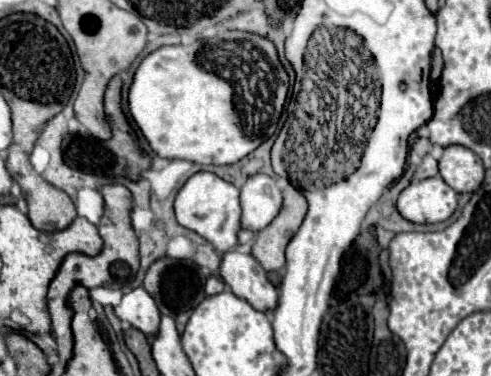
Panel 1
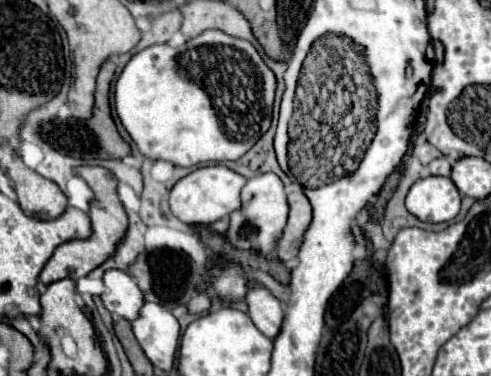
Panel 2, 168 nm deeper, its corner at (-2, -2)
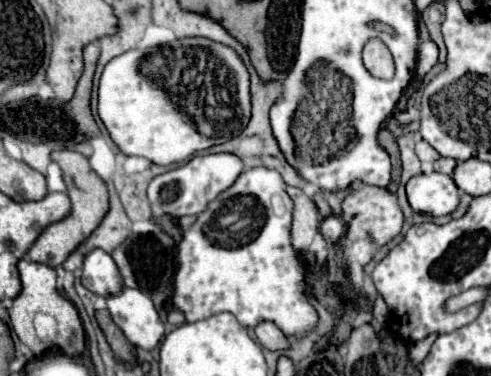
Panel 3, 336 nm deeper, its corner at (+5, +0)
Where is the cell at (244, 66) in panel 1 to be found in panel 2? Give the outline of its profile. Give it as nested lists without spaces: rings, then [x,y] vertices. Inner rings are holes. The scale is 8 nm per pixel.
[[[205,30],[203,34],[187,40],[185,44],[173,48],[167,44],[155,44],[149,46],[141,52],[137,52],[135,56],[131,56],[131,60],[127,62],[127,66],[123,68],[123,72],[117,78],[115,84],[115,112],[123,124],[123,128],[127,130],[127,134],[133,138],[133,142],[137,144],[139,152],[149,158],[149,160],[165,160],[171,162],[175,166],[197,166],[201,162],[225,162],[225,160],[237,160],[241,158],[269,128],[271,124],[271,110],[273,110],[273,96],[275,96],[275,76],[273,72],[265,66],[265,62],[261,60],[259,52],[249,44],[243,42],[241,38],[231,38],[229,34],[223,34],[221,30]]]

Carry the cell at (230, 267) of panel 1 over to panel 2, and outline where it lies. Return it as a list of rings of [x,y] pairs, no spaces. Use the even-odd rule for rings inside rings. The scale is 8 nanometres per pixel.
[[[251,284],[247,292],[247,306],[249,306],[249,318],[253,324],[267,336],[275,338],[283,324],[283,308],[279,300],[265,288]]]

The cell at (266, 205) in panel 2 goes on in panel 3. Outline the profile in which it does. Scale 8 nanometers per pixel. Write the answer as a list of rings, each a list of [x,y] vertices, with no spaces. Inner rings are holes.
[[[250,168],[250,170],[244,170],[238,180],[226,190],[222,192],[214,202],[208,204],[208,208],[198,216],[198,220],[192,224],[190,230],[186,230],[182,234],[182,242],[178,244],[178,274],[174,278],[174,296],[172,296],[172,302],[178,310],[182,310],[186,314],[186,322],[198,322],[198,320],[204,320],[204,318],[210,318],[214,314],[220,314],[220,312],[230,312],[238,318],[238,322],[242,326],[248,326],[248,328],[254,328],[258,322],[262,320],[272,320],[284,334],[306,334],[318,320],[316,316],[316,310],[306,302],[308,296],[304,294],[304,266],[302,262],[296,258],[296,252],[292,250],[290,246],[290,224],[292,224],[292,200],[290,196],[286,194],[286,184],[282,180],[282,176],[276,172],[276,170],[270,170],[270,168]]]

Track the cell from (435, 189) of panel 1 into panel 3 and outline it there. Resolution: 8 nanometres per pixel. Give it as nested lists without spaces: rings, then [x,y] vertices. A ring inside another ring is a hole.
[[[440,172],[418,174],[408,180],[406,196],[414,212],[446,216],[458,206],[458,188],[454,180]]]

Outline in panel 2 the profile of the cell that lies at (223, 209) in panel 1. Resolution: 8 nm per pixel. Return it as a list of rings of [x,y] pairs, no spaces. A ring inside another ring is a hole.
[[[205,166],[197,168],[191,174],[183,176],[175,182],[169,192],[169,206],[171,212],[185,224],[211,224],[231,214],[231,210],[239,208],[239,194],[243,184],[247,182],[245,176],[237,174],[227,166]]]

